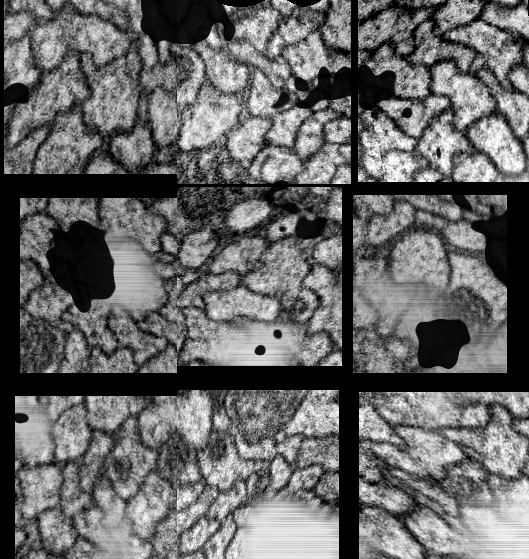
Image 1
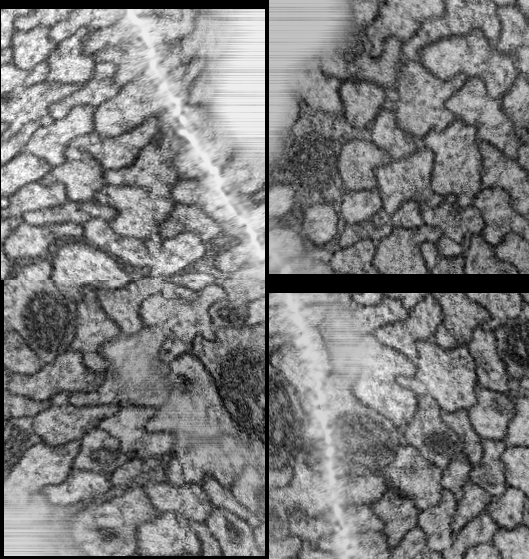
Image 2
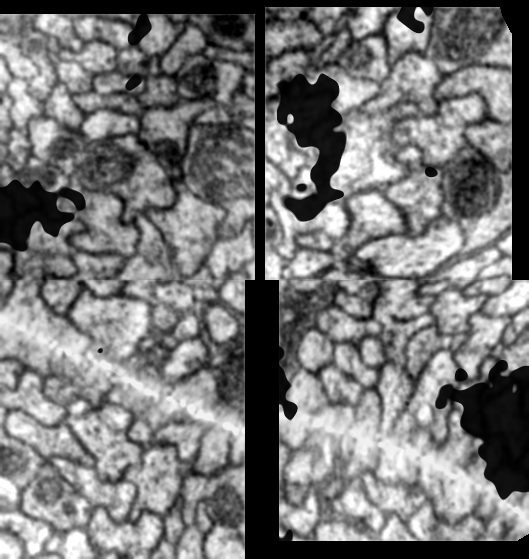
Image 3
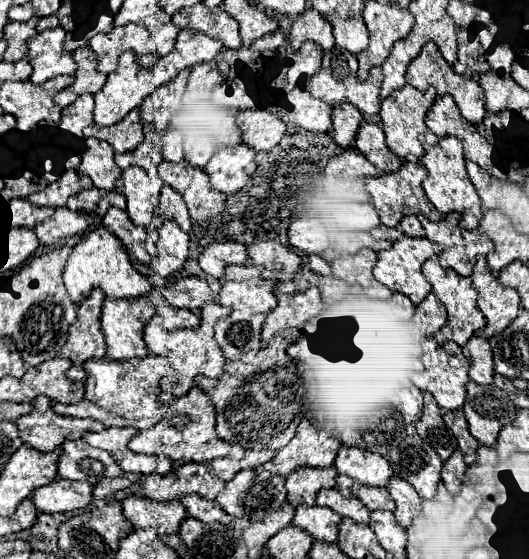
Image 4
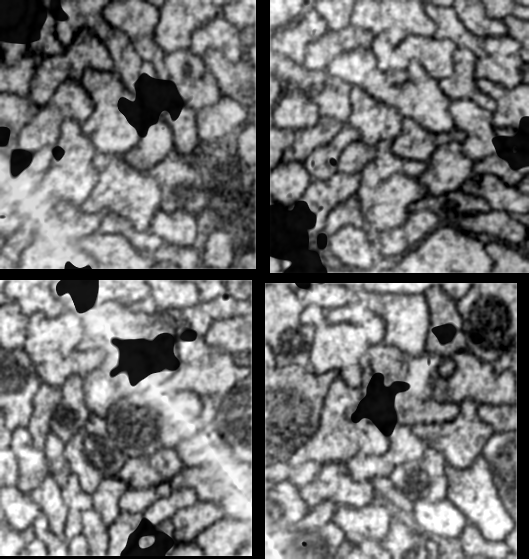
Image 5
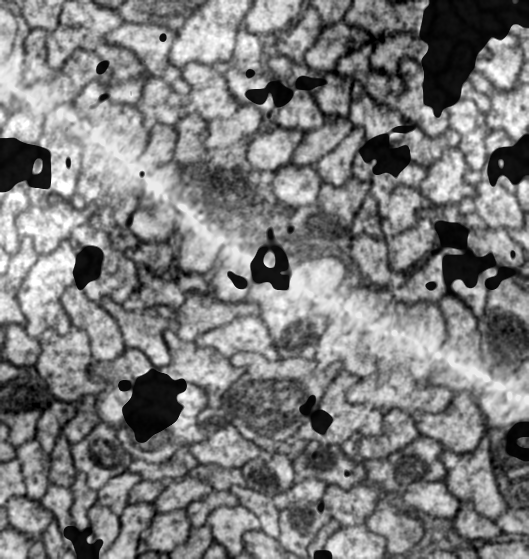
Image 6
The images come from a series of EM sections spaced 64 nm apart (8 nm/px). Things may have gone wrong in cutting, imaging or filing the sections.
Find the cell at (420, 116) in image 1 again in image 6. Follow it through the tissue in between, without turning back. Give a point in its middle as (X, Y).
(414, 146)

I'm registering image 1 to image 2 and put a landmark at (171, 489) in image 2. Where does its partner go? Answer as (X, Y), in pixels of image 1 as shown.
(380, 490)

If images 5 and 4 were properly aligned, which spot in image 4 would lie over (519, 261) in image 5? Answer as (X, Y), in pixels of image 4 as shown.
(40, 269)

